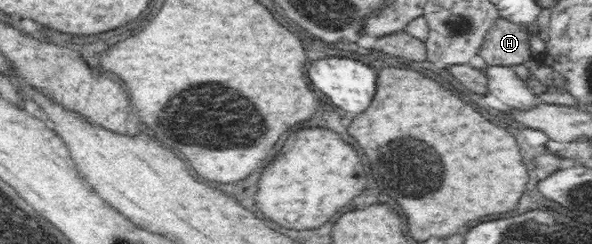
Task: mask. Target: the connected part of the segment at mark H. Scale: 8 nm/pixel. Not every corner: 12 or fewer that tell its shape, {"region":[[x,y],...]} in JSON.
{"region":[[500,16],[481,47],[494,66],[523,64],[534,55],[528,27]]}

